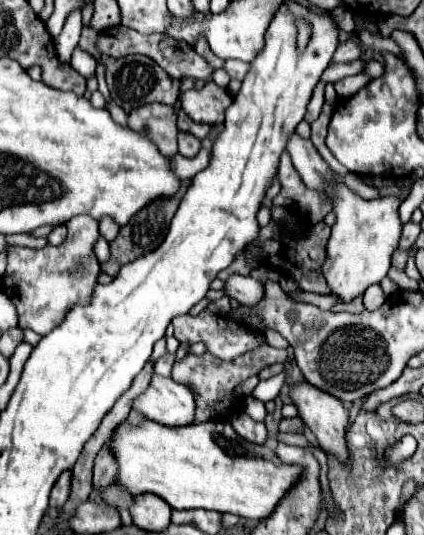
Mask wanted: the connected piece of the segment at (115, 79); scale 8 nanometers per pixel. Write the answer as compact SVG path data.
M92 53L98 63L104 65L106 83L110 89L110 97L126 111L130 113L136 107L142 107L146 103L166 103L176 105L180 95L180 81L174 81L166 71L162 71L150 57L146 55L128 55L122 59L112 59L102 53Z

